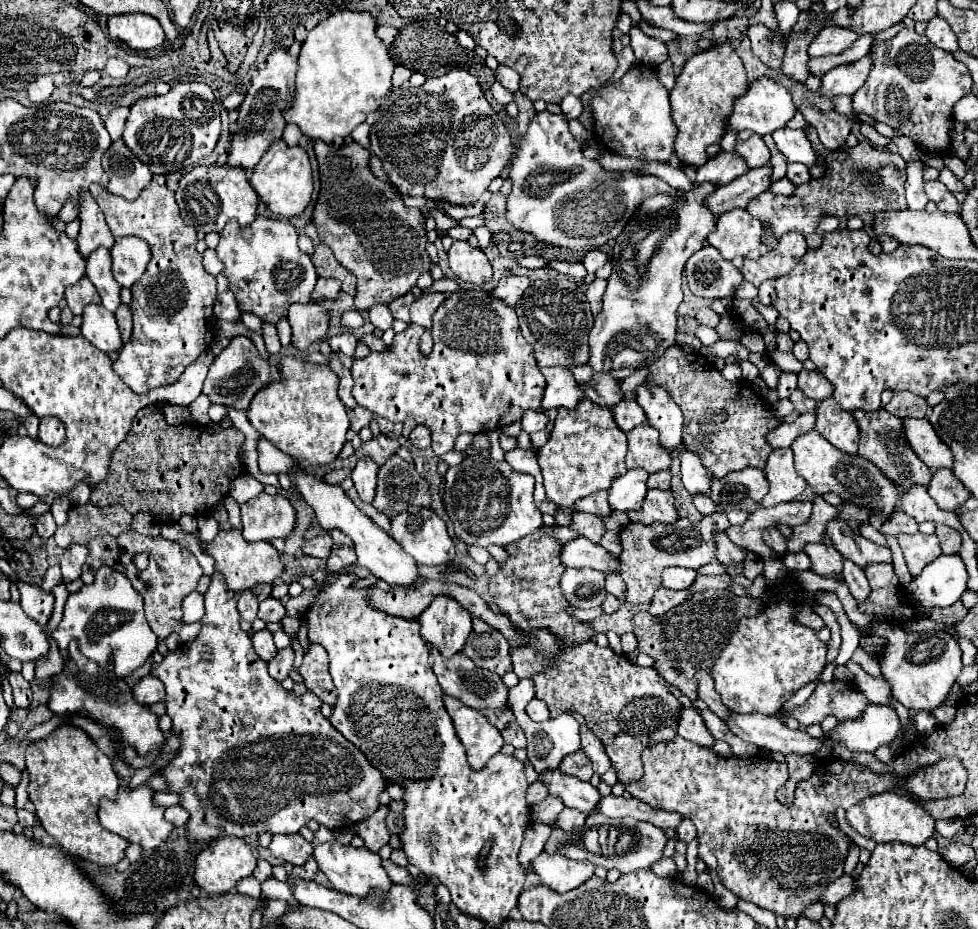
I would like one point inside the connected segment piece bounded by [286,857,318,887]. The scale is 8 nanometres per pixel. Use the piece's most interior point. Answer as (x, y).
(307, 871)

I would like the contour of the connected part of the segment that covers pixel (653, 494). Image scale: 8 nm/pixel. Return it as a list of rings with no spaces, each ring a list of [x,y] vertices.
[[[648,489],[644,505],[636,513],[628,513],[630,521],[638,521],[644,525],[650,523],[676,523],[678,521],[678,511],[674,507],[674,495],[672,491],[662,491],[662,489]]]

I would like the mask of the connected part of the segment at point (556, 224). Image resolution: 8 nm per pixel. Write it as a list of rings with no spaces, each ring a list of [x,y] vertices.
[[[548,111],[536,113],[530,121],[526,135],[516,145],[508,177],[512,181],[512,191],[506,199],[508,223],[524,233],[534,235],[538,243],[574,251],[602,249],[608,241],[616,239],[622,233],[624,225],[640,209],[642,201],[648,197],[664,193],[672,199],[680,199],[680,195],[666,181],[654,175],[640,175],[636,171],[606,171],[598,161],[586,159],[582,155],[582,143],[568,129],[568,119],[564,115],[552,115]]]

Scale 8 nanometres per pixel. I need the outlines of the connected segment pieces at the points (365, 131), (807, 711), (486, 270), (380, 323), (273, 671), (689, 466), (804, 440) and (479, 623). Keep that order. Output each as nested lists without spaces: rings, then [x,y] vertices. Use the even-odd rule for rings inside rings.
[[[366,122],[360,124],[354,131],[351,133],[351,136],[354,141],[359,143],[364,148],[370,148],[370,125]]]
[[[830,681],[820,683],[808,697],[808,701],[796,707],[790,717],[798,719],[804,727],[812,723],[822,723],[828,715],[834,715],[838,723],[856,721],[860,719],[868,703],[870,701],[856,685],[846,681]]]
[[[454,241],[448,251],[448,257],[454,275],[466,283],[482,285],[492,277],[488,257],[478,247],[470,247],[468,241]]]
[[[374,305],[374,307],[370,309],[370,321],[372,321],[372,325],[374,325],[376,329],[386,331],[386,329],[392,327],[394,317],[392,317],[392,313],[388,311],[386,305]]]
[[[288,647],[288,649],[278,651],[276,657],[268,663],[268,673],[270,673],[272,679],[284,681],[290,673],[292,665],[294,665],[294,651],[292,651],[292,647]]]
[[[682,449],[680,461],[682,461],[682,483],[684,483],[684,487],[692,495],[694,493],[708,493],[712,473],[702,465],[700,455],[690,451],[690,449]]]
[[[808,431],[804,435],[798,435],[794,443],[790,445],[794,451],[794,463],[796,471],[806,479],[806,483],[814,489],[814,493],[824,495],[828,491],[836,491],[842,495],[844,501],[868,501],[868,505],[884,505],[884,509],[896,511],[896,505],[900,501],[900,493],[896,493],[896,485],[888,481],[876,467],[870,465],[870,461],[864,461],[860,455],[846,455],[838,451],[834,445],[824,441],[820,433]]]
[[[474,619],[474,629],[462,651],[468,659],[472,659],[478,667],[490,669],[498,675],[512,671],[510,645],[500,631],[484,623],[482,619]]]

